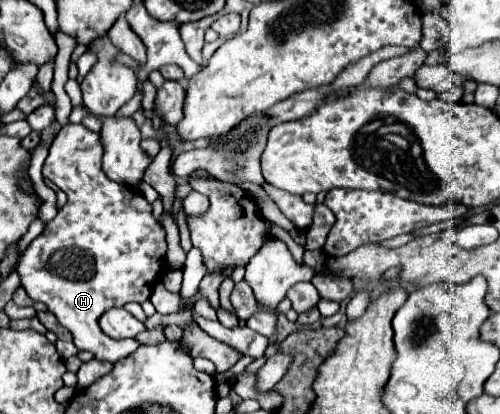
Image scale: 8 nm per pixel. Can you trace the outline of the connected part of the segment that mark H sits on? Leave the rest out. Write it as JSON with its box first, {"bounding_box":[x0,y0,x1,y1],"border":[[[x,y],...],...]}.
{"bounding_box":[16,124,166,362],"border":[[[66,124],[50,146],[50,154],[44,162],[42,174],[52,180],[60,190],[66,192],[68,202],[58,210],[56,218],[48,222],[44,232],[30,242],[22,252],[16,272],[20,274],[20,284],[28,296],[36,302],[44,302],[48,310],[58,318],[58,322],[68,328],[74,336],[78,350],[94,354],[96,360],[116,362],[132,354],[140,344],[134,340],[112,340],[98,326],[98,318],[106,308],[124,306],[126,302],[144,302],[150,298],[158,272],[162,272],[166,256],[166,232],[152,216],[152,206],[146,198],[128,190],[126,186],[110,180],[102,170],[102,140],[100,132],[88,130],[84,124]]]}

